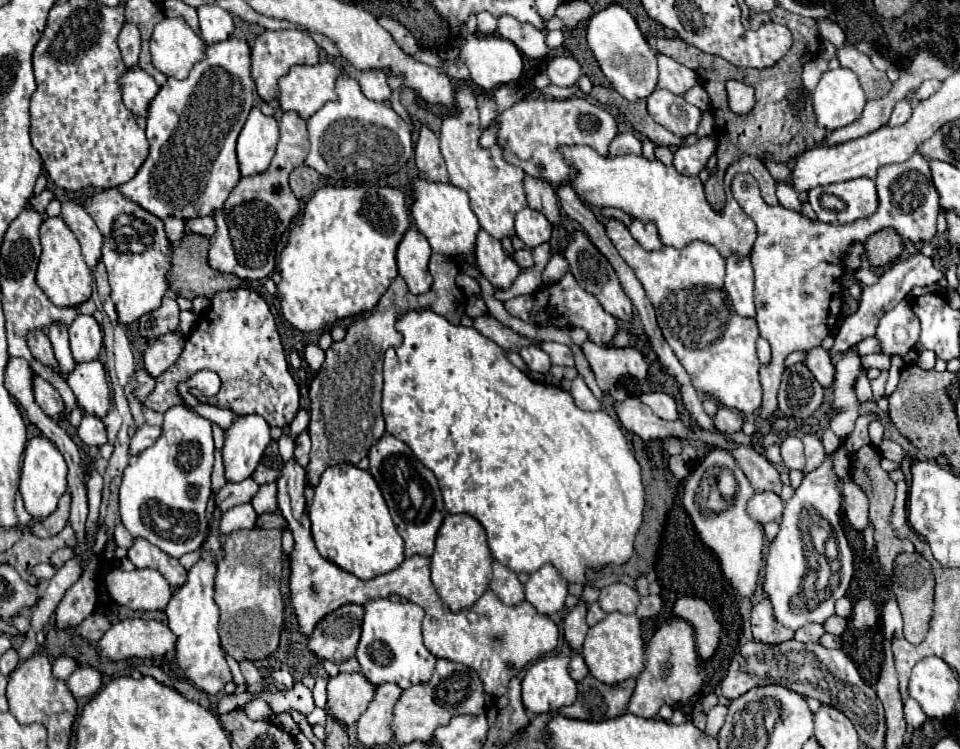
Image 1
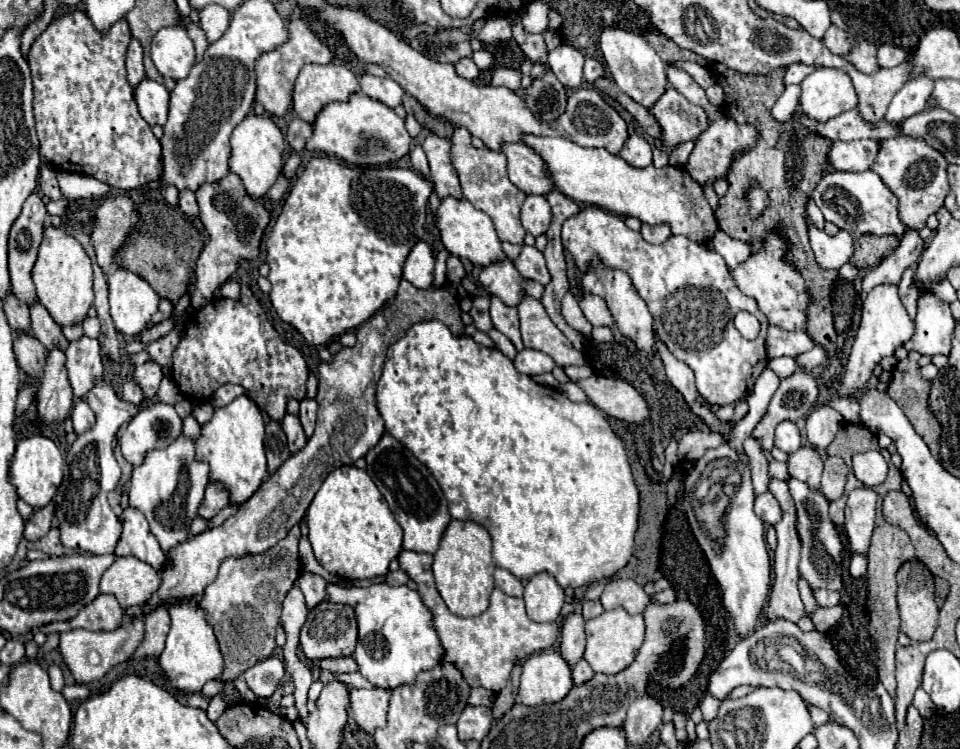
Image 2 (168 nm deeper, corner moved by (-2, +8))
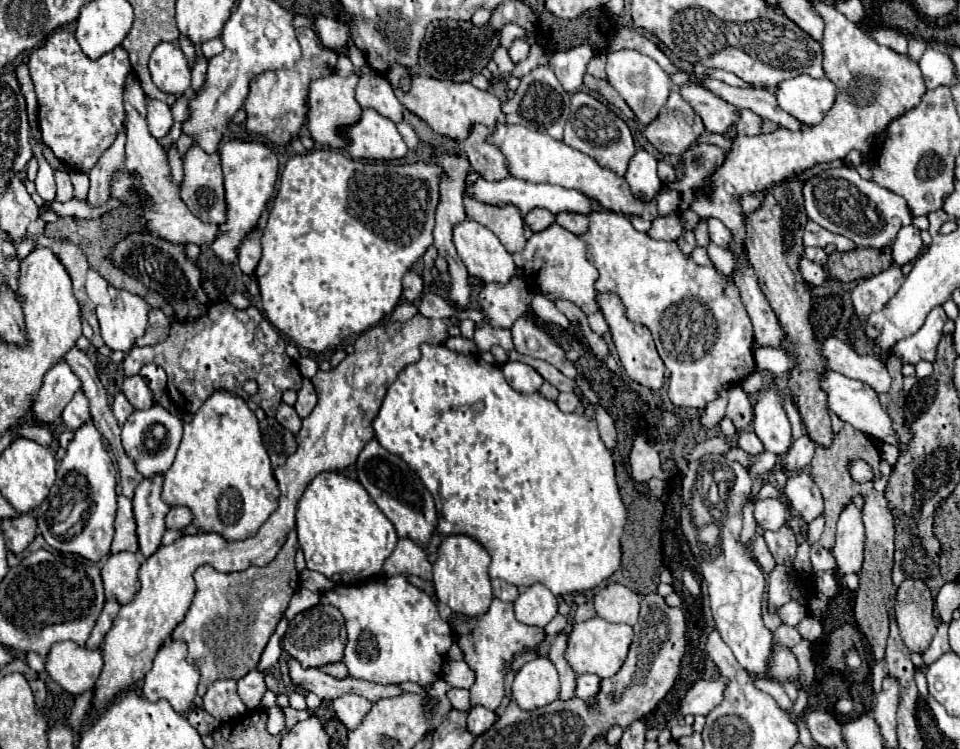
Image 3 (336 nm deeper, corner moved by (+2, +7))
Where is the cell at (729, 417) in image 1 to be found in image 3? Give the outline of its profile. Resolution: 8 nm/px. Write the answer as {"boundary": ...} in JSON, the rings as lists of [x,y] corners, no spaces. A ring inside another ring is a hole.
{"boundary":[[[734,385],[728,393],[728,409],[726,409],[726,417],[732,419],[736,431],[744,431],[750,427],[752,421],[752,405],[748,401],[748,395]]]}

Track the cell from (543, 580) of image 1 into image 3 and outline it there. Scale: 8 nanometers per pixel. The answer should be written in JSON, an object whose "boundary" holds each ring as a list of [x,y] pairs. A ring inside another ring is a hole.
{"boundary":[[[536,583],[514,601],[514,613],[524,625],[546,627],[546,623],[550,623],[558,613],[558,601],[544,585]]]}

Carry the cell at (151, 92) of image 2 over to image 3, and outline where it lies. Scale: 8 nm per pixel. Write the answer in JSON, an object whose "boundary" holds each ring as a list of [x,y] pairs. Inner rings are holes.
{"boundary":[[[148,99],[148,127],[150,127],[152,137],[156,139],[162,139],[168,135],[172,127],[172,111],[166,103]]]}

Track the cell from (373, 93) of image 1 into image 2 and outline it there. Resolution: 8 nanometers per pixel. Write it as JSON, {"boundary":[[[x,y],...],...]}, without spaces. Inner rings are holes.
{"boundary":[[[372,74],[360,76],[360,90],[366,96],[384,102],[390,108],[396,108],[402,102],[402,94],[404,94],[400,84],[396,84],[392,78],[378,78]]]}

